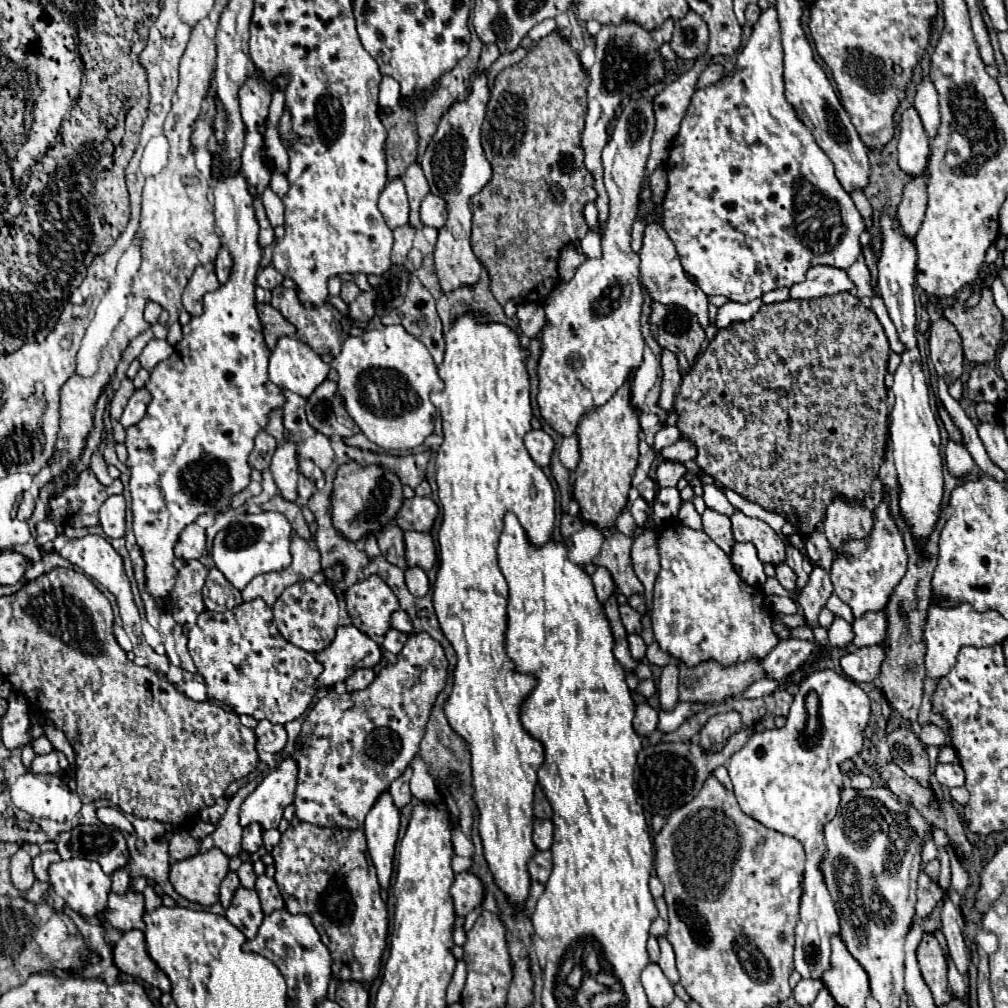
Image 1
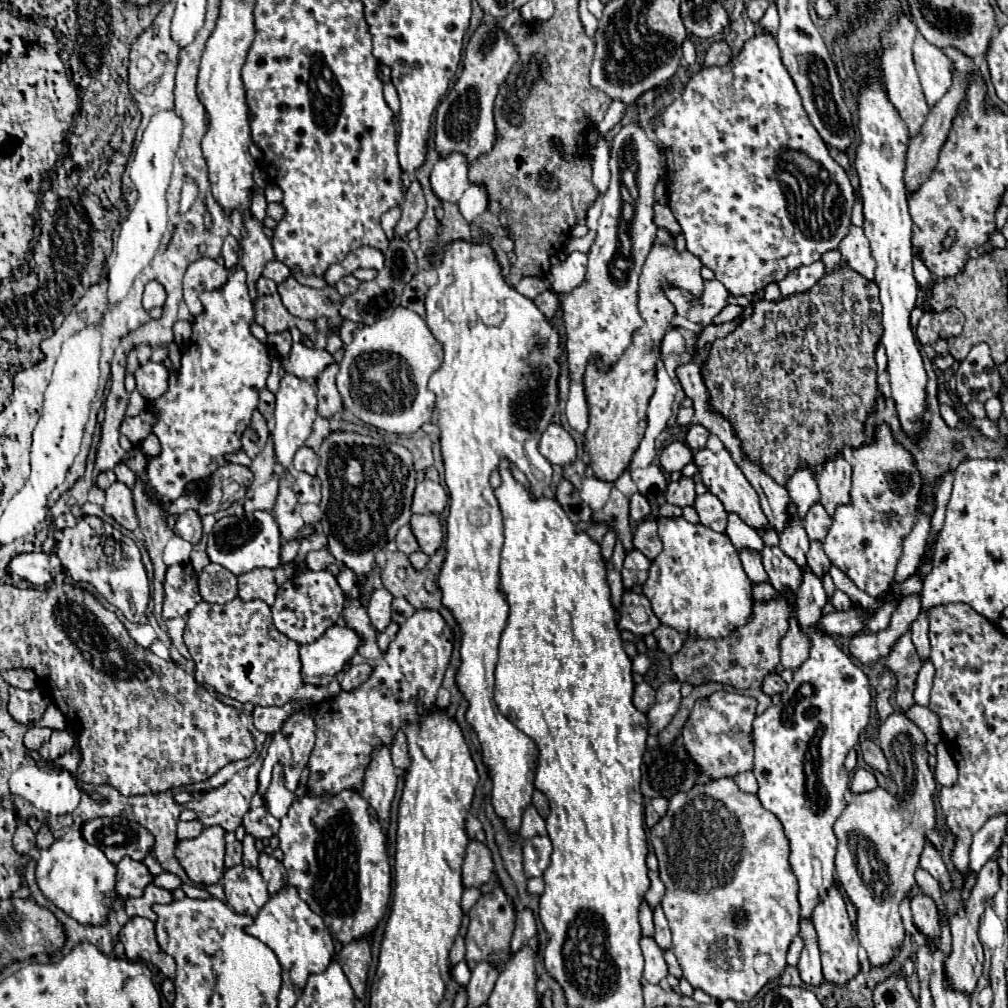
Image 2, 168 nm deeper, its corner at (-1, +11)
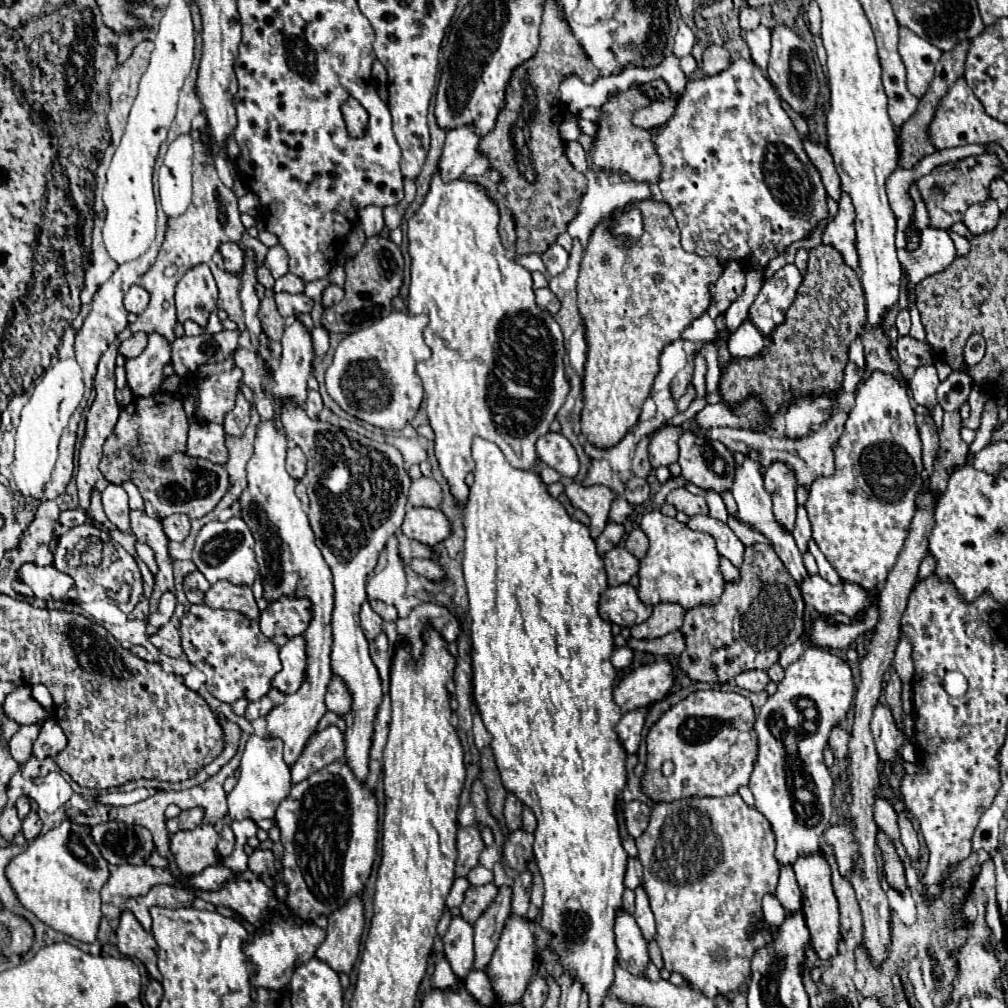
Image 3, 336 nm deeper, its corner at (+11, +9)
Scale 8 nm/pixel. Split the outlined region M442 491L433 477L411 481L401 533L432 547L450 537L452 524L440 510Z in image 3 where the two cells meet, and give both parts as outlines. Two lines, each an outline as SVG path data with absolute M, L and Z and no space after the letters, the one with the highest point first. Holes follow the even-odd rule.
M424 475L411 481L407 505L409 507L441 508L442 487L433 477Z
M408 506L399 530L407 538L434 547L450 537L451 528L450 520L439 508Z

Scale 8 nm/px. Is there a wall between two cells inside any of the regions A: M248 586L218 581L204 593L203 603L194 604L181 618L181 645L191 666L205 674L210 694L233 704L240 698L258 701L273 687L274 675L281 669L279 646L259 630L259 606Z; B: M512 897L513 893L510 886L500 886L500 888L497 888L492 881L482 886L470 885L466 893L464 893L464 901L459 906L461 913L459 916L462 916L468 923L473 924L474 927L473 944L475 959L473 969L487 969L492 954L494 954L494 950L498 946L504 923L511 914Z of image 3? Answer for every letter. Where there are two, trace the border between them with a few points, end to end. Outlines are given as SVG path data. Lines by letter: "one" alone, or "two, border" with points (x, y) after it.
A: two, border (203, 603), (210, 607), (234, 609), (250, 619), (258, 620)
B: two, border (498, 888), (493, 899), (473, 922), (473, 925)

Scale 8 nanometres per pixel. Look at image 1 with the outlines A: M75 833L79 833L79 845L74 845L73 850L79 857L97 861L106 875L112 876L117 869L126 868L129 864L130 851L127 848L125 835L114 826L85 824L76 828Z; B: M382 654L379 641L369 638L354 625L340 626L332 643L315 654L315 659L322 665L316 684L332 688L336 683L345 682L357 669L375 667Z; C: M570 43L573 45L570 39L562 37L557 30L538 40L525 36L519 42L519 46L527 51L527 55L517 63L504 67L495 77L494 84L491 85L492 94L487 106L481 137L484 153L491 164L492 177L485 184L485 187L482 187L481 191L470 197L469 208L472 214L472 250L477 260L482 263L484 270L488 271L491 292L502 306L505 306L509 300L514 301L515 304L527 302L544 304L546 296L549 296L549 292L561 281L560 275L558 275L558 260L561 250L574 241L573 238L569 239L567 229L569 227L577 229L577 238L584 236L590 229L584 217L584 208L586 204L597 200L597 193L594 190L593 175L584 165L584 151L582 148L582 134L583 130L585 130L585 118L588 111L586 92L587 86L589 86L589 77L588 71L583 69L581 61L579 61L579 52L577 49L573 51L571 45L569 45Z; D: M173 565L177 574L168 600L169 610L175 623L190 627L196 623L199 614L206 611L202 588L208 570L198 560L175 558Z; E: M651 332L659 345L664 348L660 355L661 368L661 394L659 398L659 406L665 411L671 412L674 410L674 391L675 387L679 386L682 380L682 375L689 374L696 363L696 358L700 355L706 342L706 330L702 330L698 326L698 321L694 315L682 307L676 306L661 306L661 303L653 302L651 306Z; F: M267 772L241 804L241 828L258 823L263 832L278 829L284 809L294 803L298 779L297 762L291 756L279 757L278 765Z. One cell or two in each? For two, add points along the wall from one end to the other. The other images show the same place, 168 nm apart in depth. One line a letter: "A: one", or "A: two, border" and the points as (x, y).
A: one
B: one
C: one
D: one
E: two, border (664, 350), (670, 350), (677, 357), (677, 367), (682, 374)
F: one

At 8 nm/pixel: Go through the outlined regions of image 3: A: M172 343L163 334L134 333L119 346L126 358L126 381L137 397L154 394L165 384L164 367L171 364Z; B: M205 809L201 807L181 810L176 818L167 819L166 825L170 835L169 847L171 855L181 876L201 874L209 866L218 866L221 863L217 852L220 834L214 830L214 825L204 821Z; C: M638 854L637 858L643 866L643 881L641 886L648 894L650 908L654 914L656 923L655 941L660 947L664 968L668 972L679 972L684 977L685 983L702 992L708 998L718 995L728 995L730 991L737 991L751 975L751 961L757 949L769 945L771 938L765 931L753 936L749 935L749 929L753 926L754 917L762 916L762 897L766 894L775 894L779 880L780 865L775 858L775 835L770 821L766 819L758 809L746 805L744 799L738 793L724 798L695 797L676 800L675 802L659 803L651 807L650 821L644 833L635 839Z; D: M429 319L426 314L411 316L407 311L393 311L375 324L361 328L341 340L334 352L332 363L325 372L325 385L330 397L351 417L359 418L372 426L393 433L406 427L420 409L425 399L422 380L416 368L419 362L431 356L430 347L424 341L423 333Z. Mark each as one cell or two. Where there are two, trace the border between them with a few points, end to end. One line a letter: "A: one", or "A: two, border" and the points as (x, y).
A: two, border (148, 335), (147, 342), (141, 352), (136, 357), (126, 359)
B: two, border (203, 821), (191, 829), (180, 829), (170, 836)
C: one
D: one

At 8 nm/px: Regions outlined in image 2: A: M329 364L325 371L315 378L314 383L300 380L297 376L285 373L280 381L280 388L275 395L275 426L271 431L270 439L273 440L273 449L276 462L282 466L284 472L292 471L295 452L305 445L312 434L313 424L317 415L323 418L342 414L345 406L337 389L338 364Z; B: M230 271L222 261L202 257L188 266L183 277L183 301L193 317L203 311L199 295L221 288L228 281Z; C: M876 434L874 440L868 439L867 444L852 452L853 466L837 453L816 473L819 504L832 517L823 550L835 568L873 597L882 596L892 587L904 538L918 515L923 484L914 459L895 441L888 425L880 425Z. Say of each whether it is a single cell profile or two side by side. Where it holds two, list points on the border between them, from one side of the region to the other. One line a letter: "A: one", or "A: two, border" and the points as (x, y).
A: two, border (313, 383), (317, 400), (317, 414)
B: one
C: two, border (853, 466), (850, 473), (850, 501), (847, 504), (840, 504), (833, 511), (832, 517)

